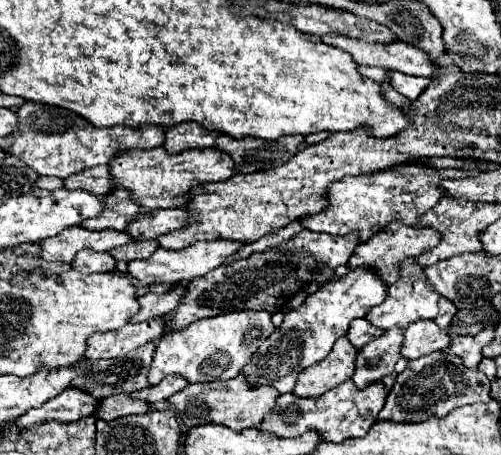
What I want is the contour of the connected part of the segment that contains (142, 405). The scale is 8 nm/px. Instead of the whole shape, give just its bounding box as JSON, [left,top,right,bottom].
[92,393,148,421]

